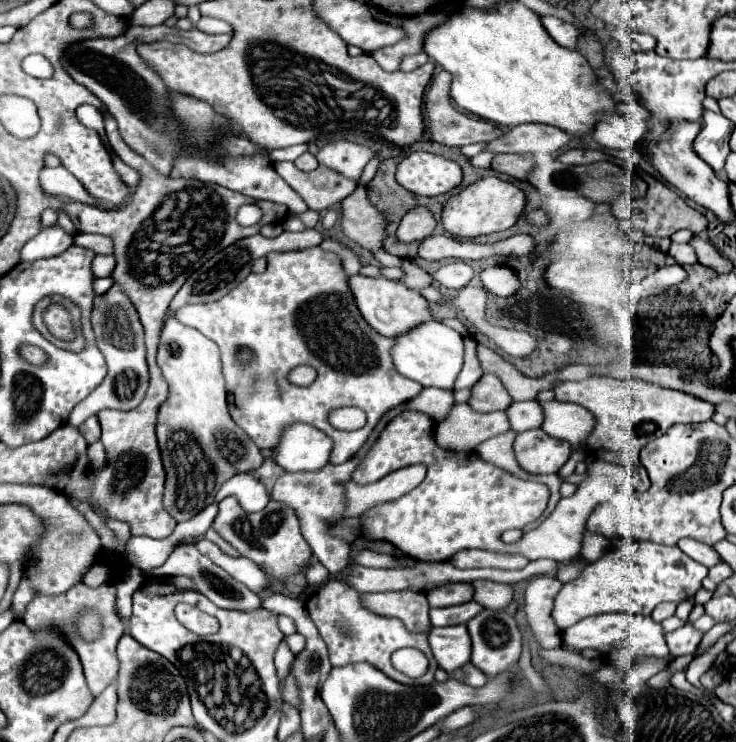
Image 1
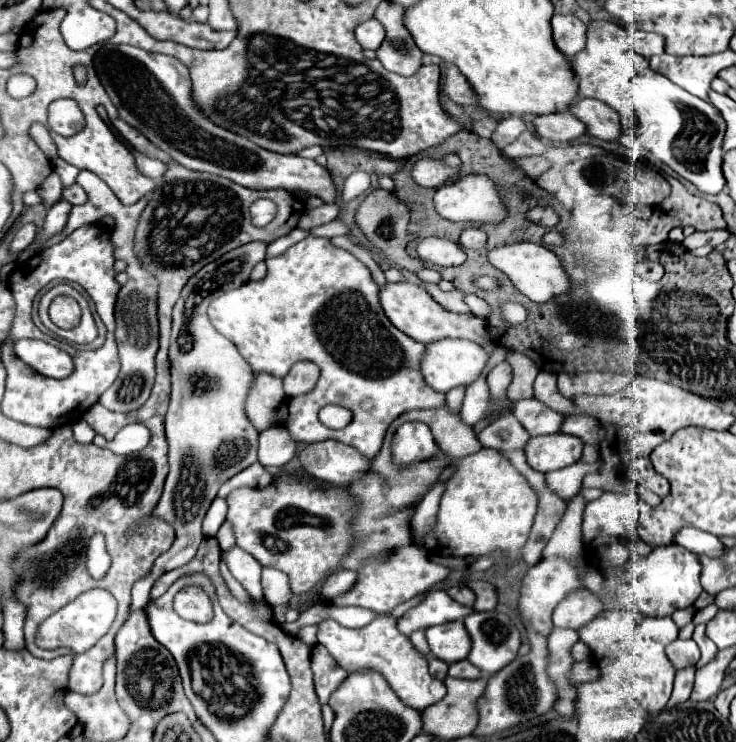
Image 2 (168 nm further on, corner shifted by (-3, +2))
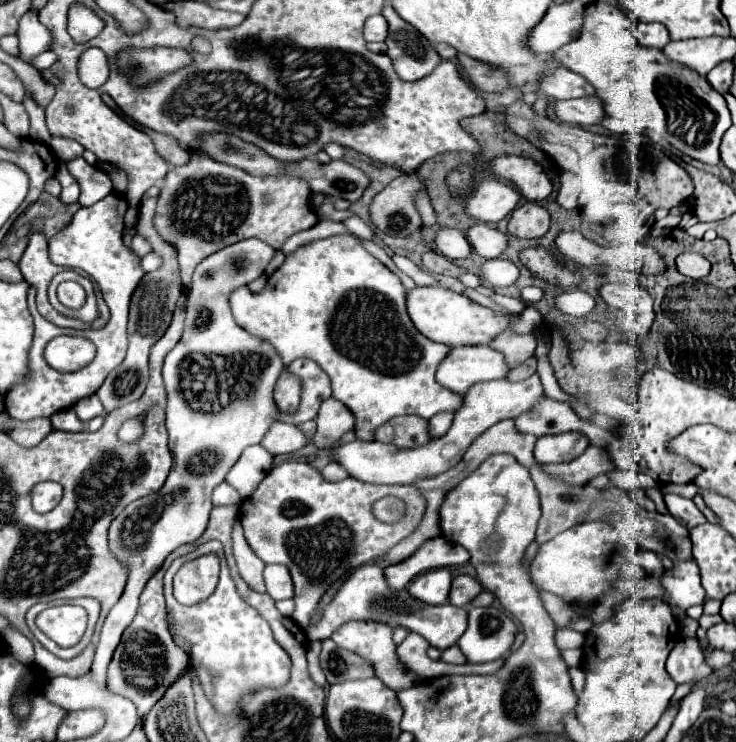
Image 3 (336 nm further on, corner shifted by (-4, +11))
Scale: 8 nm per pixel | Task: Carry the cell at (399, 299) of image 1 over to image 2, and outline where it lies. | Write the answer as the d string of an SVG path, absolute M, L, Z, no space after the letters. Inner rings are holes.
M409 282L381 286L381 306L387 318L391 318L391 322L399 330L403 330L407 336L411 336L417 342L429 344L429 342L437 342L443 338L463 338L463 340L471 340L477 344L491 344L489 326L485 318L445 310L441 304L433 300L433 296L423 286L415 286Z

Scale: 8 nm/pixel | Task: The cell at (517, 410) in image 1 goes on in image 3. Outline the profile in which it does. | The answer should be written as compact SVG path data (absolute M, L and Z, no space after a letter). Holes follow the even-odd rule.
M544 395L544 401L516 417L516 427L522 433L532 433L536 437L550 435L550 433L566 433L566 431L580 431L584 433L592 445L604 447L608 439L608 431L584 421L576 415L576 411L562 401L550 399Z

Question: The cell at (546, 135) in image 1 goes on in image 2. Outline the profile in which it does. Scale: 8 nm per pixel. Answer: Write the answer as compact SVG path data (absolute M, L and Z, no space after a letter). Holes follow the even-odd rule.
M555 112L555 114L537 116L533 124L539 138L561 142L561 144L577 140L579 136L587 132L587 126L579 118L575 118L571 112Z

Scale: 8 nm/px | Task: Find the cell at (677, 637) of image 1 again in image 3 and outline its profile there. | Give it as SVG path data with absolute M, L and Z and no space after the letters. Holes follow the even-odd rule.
M696 637L680 639L666 661L666 671L676 683L686 681L702 681L706 675L710 675L710 667L704 663L704 655L700 649L700 641Z

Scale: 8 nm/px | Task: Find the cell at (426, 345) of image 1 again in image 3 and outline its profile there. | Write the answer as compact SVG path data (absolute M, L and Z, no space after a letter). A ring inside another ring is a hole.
M490 345L450 347L448 357L436 369L436 381L446 389L464 395L470 385L478 381L502 379L508 367L504 357Z

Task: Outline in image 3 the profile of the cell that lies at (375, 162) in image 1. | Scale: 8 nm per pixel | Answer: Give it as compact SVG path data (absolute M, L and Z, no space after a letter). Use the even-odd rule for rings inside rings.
M420 191L420 195L416 195L416 209L418 209L424 225L434 225L436 223L434 209L430 205L430 199L428 199L428 193L426 191Z

